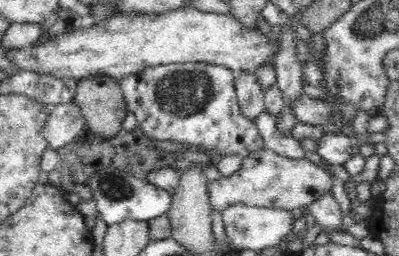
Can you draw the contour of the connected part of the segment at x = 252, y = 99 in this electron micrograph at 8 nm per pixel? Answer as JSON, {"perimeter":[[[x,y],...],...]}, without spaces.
{"perimeter":[[[238,73],[235,78],[238,101],[247,118],[255,120],[265,111],[264,90],[260,78],[253,73]]]}

